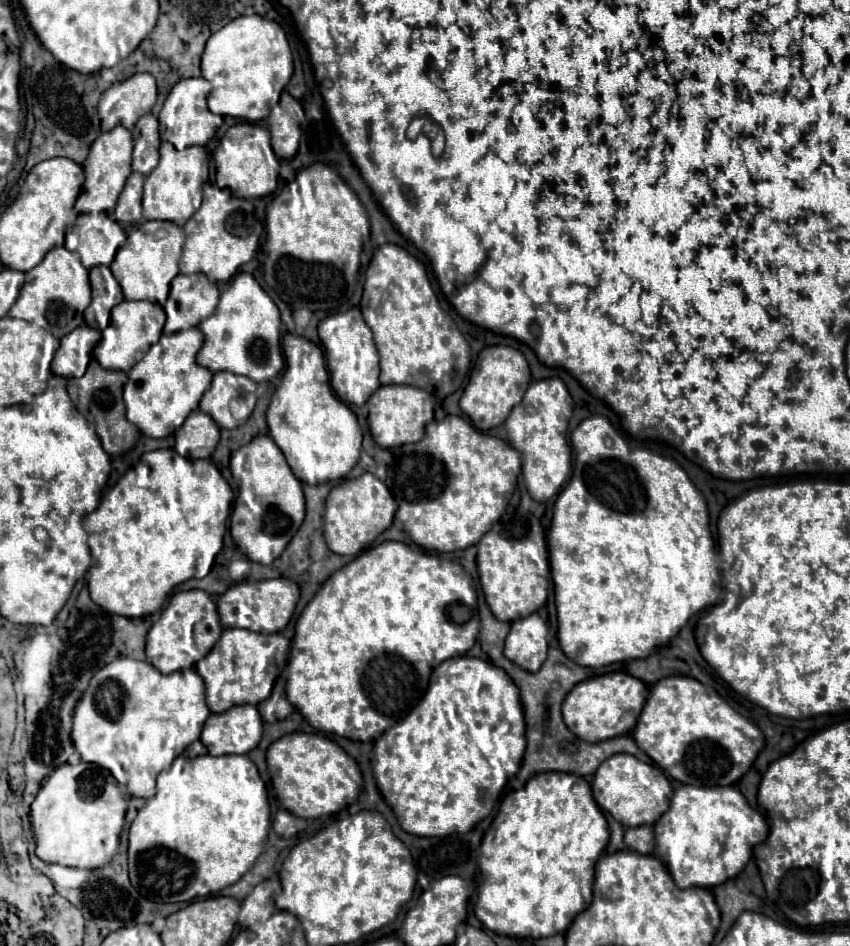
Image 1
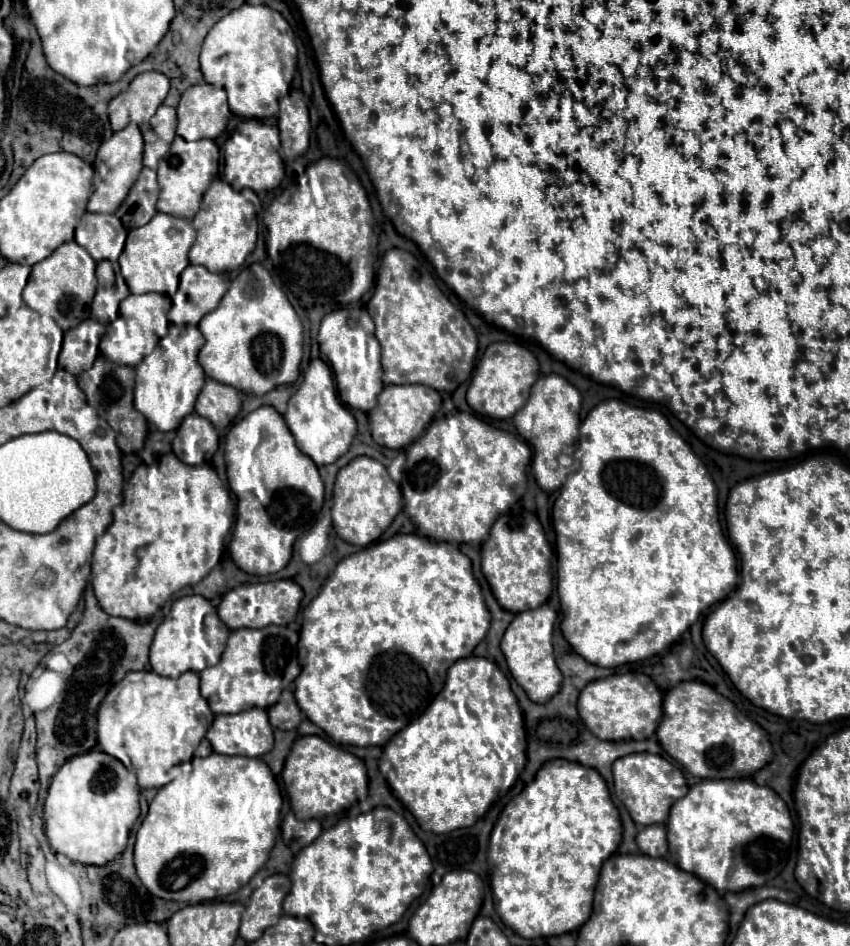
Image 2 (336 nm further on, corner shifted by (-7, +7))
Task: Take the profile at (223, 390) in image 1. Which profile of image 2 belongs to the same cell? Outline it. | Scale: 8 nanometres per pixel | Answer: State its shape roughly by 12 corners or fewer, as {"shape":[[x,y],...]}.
{"shape":[[207,378],[195,412],[223,430],[243,392]]}

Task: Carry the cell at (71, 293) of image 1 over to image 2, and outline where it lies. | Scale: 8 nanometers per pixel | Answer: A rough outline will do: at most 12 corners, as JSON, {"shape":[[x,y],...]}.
{"shape":[[77,242],[37,262],[23,302],[61,330],[91,316],[95,260]]}

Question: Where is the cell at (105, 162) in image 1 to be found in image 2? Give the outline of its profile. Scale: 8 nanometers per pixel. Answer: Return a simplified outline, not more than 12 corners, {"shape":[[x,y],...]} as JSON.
{"shape":[[135,122],[97,152],[89,212],[117,212],[143,168]]}

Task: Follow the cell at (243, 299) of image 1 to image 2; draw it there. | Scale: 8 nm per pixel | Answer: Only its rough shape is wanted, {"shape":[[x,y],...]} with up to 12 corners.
{"shape":[[261,264],[203,316],[199,364],[261,396],[299,378],[303,324]]}

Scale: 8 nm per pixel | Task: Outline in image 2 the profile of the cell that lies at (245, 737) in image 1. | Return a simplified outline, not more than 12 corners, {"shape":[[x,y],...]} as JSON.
{"shape":[[263,708],[215,716],[217,754],[263,756],[273,730]]}

